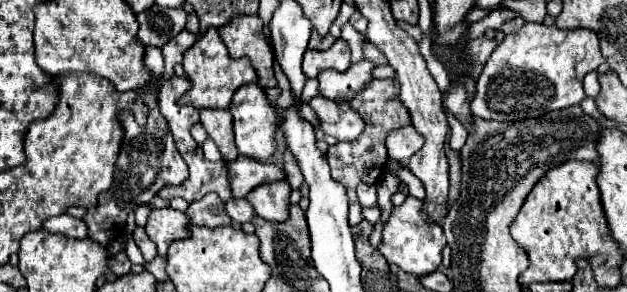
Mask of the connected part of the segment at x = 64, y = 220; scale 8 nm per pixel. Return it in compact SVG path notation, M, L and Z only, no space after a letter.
M59 214L55 218L49 218L47 222L43 222L43 228L47 232L63 234L67 238L77 238L77 240L87 238L87 226L85 226L85 222L69 216L69 214Z

